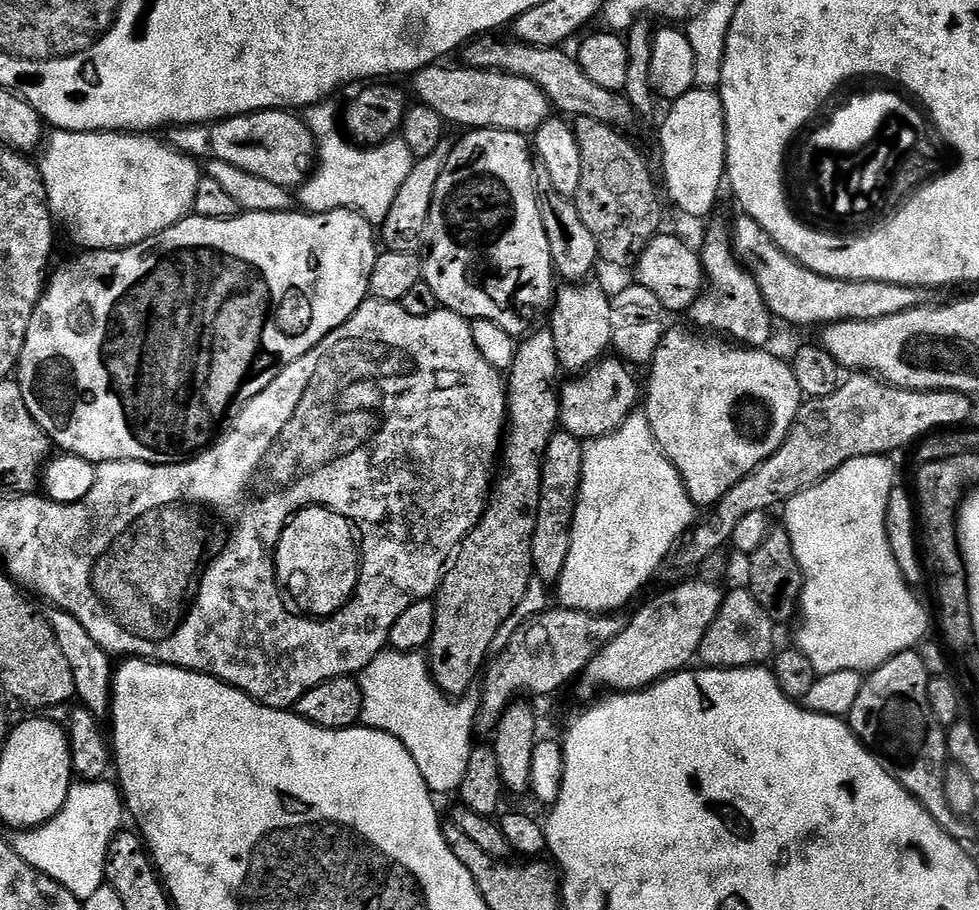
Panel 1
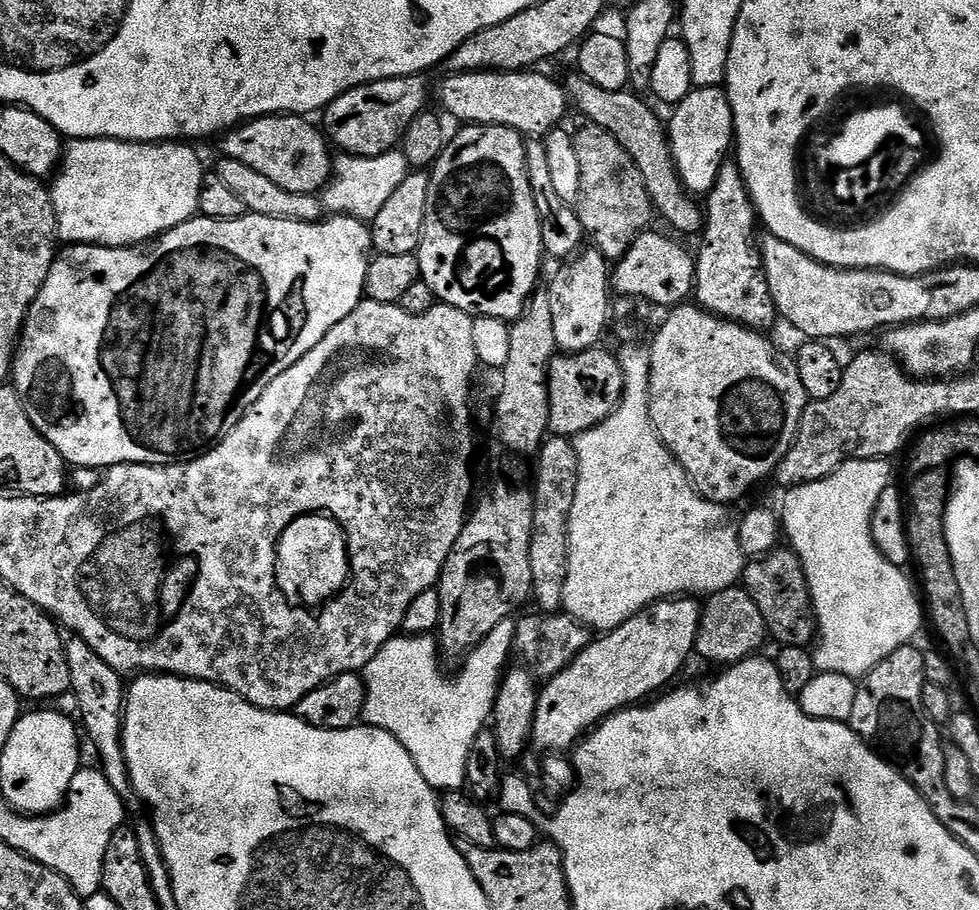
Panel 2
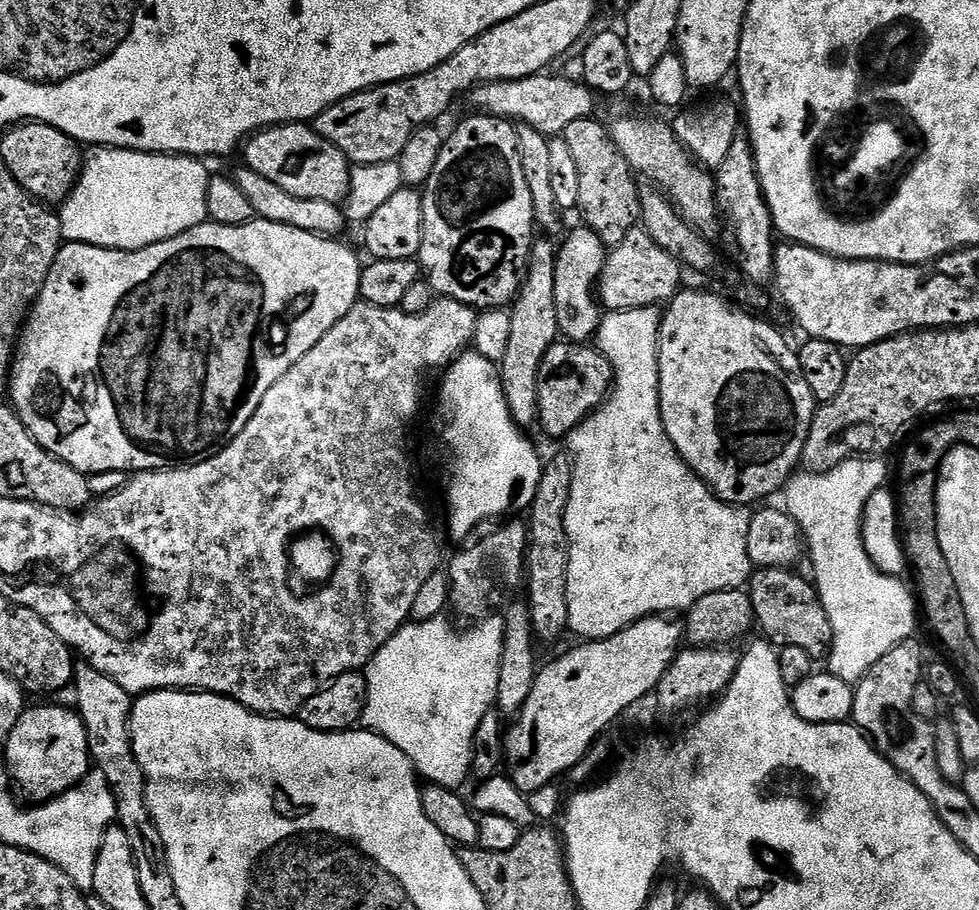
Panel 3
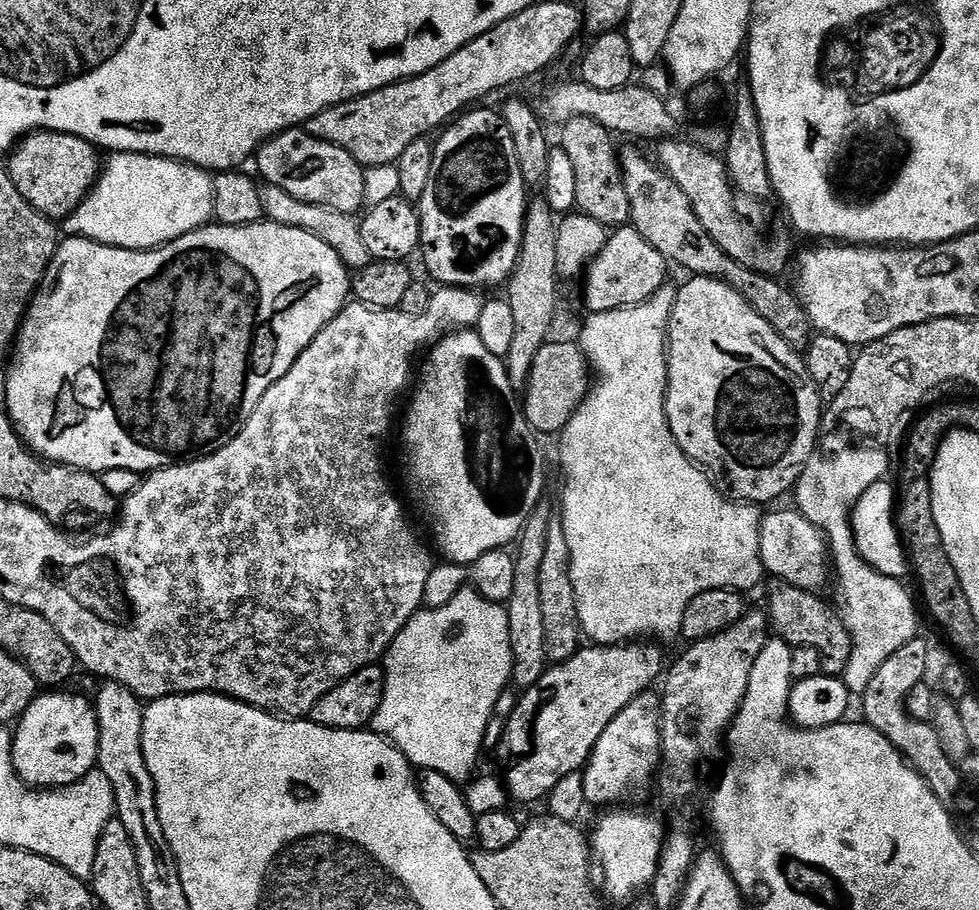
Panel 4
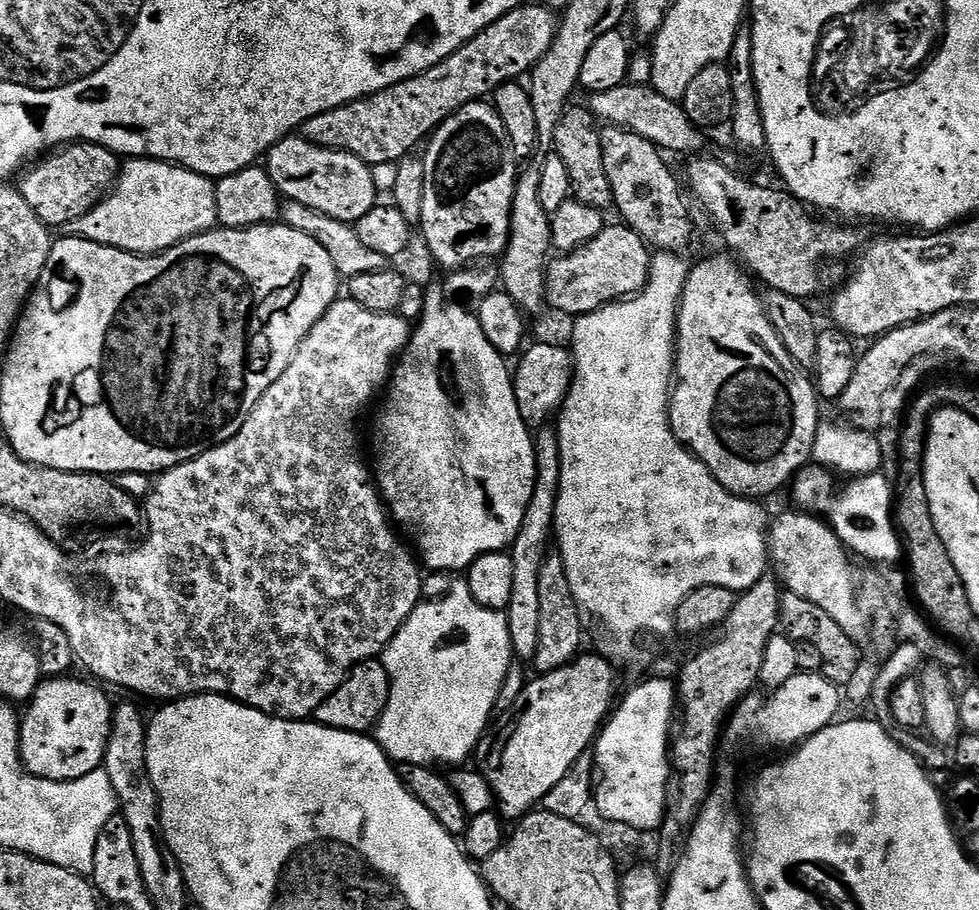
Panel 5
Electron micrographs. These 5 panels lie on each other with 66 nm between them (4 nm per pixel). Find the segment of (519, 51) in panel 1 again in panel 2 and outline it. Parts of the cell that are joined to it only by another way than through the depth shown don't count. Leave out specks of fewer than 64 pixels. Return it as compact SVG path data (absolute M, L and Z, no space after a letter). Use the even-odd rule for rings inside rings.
M573 74L566 80L566 91L575 111L577 108L584 115L585 121L602 126L602 130L610 130L610 134L624 147L626 154L634 158L638 170L642 170L646 190L659 219L661 216L673 228L673 233L685 232L688 236L694 235L693 237L703 233L705 209L701 205L699 208L696 205L699 203L684 189L672 157L672 145L668 142L665 121L660 121L659 114L643 100L644 96L632 90L602 90L602 86L594 86L594 82L579 74Z

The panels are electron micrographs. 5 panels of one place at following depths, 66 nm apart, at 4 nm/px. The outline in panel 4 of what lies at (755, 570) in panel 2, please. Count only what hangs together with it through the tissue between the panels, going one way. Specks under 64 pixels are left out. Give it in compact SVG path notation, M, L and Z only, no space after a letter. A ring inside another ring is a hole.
M773 579L771 583L768 588L766 615L775 639L785 640L790 646L810 646L818 650L822 658L823 675L843 677L852 657L852 636L840 619L839 611L829 601L828 605L823 600L823 595L790 586L790 582L785 580Z

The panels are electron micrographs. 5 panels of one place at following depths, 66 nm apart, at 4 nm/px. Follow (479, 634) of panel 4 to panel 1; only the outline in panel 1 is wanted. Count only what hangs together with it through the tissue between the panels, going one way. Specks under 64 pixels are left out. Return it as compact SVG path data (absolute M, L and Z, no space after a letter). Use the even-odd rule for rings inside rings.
M419 651L379 652L359 673L358 683L363 727L377 728L398 738L410 758L414 758L429 792L455 793L462 782L462 774L466 774L467 760L474 747L472 732L476 728L477 701L445 696L432 680L427 659Z

